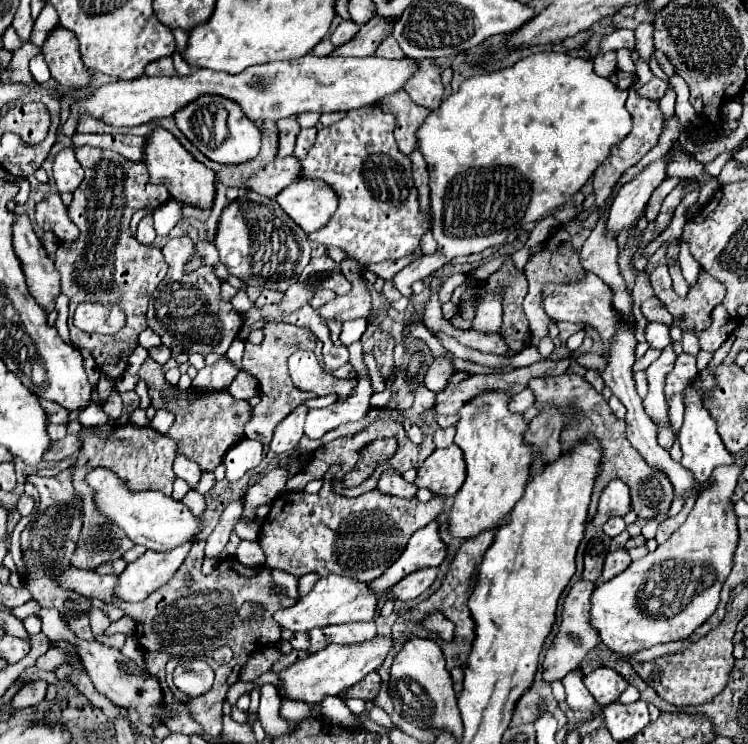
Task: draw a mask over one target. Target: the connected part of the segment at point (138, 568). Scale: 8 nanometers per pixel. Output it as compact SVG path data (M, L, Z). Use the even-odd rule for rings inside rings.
M184 542L168 552L144 552L120 574L116 596L128 602L144 600L176 574L190 548L192 542Z

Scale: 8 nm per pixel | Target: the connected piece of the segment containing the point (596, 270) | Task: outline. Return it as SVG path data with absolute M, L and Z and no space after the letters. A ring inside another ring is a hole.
M604 216L600 218L600 222L596 224L596 228L592 230L592 234L588 236L588 240L584 242L582 250L580 250L580 266L596 276L600 276L608 286L612 286L614 290L614 306L622 312L628 314L628 310L632 308L632 298L624 288L624 282L618 274L618 242L608 242L608 238L604 238L604 230L600 230L600 226L604 226Z

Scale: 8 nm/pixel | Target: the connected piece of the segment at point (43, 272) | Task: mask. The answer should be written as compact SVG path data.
M28 214L14 216L14 250L22 262L30 294L52 312L54 300L60 294L60 276L56 274L54 260L48 258L40 238L36 236Z

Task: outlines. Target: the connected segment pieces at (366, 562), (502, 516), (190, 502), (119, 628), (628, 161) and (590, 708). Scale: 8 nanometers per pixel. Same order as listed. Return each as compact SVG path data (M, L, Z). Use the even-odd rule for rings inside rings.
M334 464L328 468L328 472L322 480L324 484L322 484L320 492L316 492L316 494L284 492L282 496L278 496L272 502L272 510L270 510L268 518L264 520L262 532L260 532L260 546L264 550L270 568L292 572L298 578L308 572L318 572L320 576L342 574L342 576L358 578L362 582L370 582L370 580L378 578L380 574L384 574L400 558L410 536L418 528L432 522L444 508L444 496L432 496L430 502L420 502L418 498L406 500L406 498L390 496L390 494L380 492L378 488L364 492L356 498L348 498L348 496L342 496L332 490L336 472L342 472L340 464Z
M488 390L468 400L458 412L454 444L464 452L468 476L450 512L450 530L456 538L472 538L482 530L500 526L524 494L534 448L524 442L528 422L522 414L510 412L510 400L512 396L504 390Z
M190 490L184 498L182 498L182 504L184 506L188 506L190 510L192 510L192 514L196 514L196 516L202 516L202 512L204 512L204 496L202 494L198 494L196 490Z
M124 616L124 618L116 620L116 622L112 622L106 634L114 634L114 632L122 632L124 636L132 636L132 634L134 634L134 628L136 628L136 622L134 622L132 618Z
M630 90L630 96L626 100L626 108L628 112L632 114L632 132L624 138L624 142L620 142L616 148L612 148L612 154L610 158L594 172L594 192L596 192L596 204L598 206L606 206L610 194L612 194L612 188L614 184L618 182L618 178L622 176L622 172L630 166L634 166L648 150L652 150L658 142L658 136L662 134L662 112L658 108L658 102L652 102L652 100L644 100L636 94L636 90Z
M570 672L568 676L562 678L562 684L566 688L566 702L572 710L582 710L582 712L590 712L594 716L602 714L602 708L594 702L592 694L588 694L584 682L582 682L582 674L580 672Z

